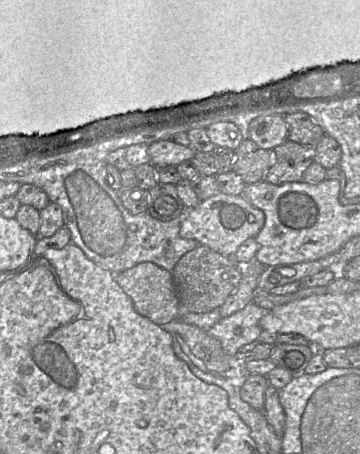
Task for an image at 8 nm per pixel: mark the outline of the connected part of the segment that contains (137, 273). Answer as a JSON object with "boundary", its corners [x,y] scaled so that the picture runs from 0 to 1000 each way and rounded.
{"boundary":[[[397,577],[319,606],[336,637],[364,656],[372,681],[389,694],[450,718],[500,700],[500,670],[486,641],[475,599],[419,577]]]}

